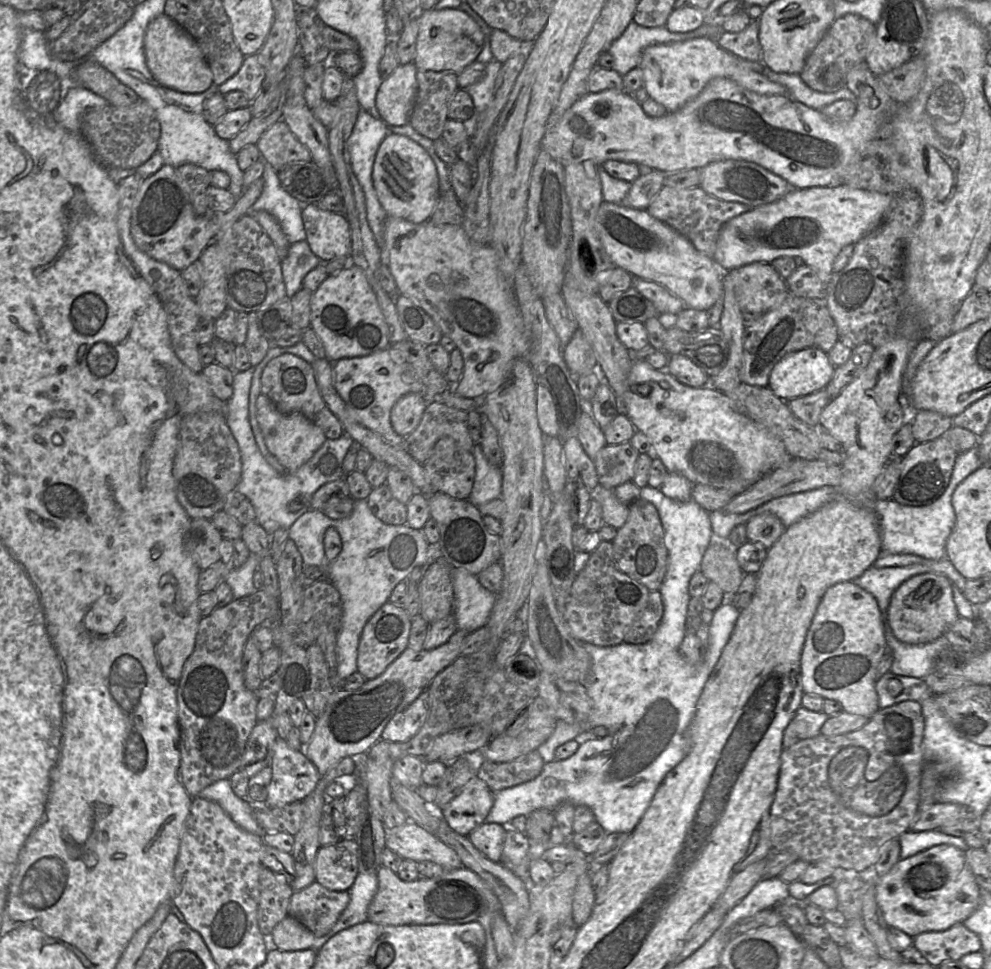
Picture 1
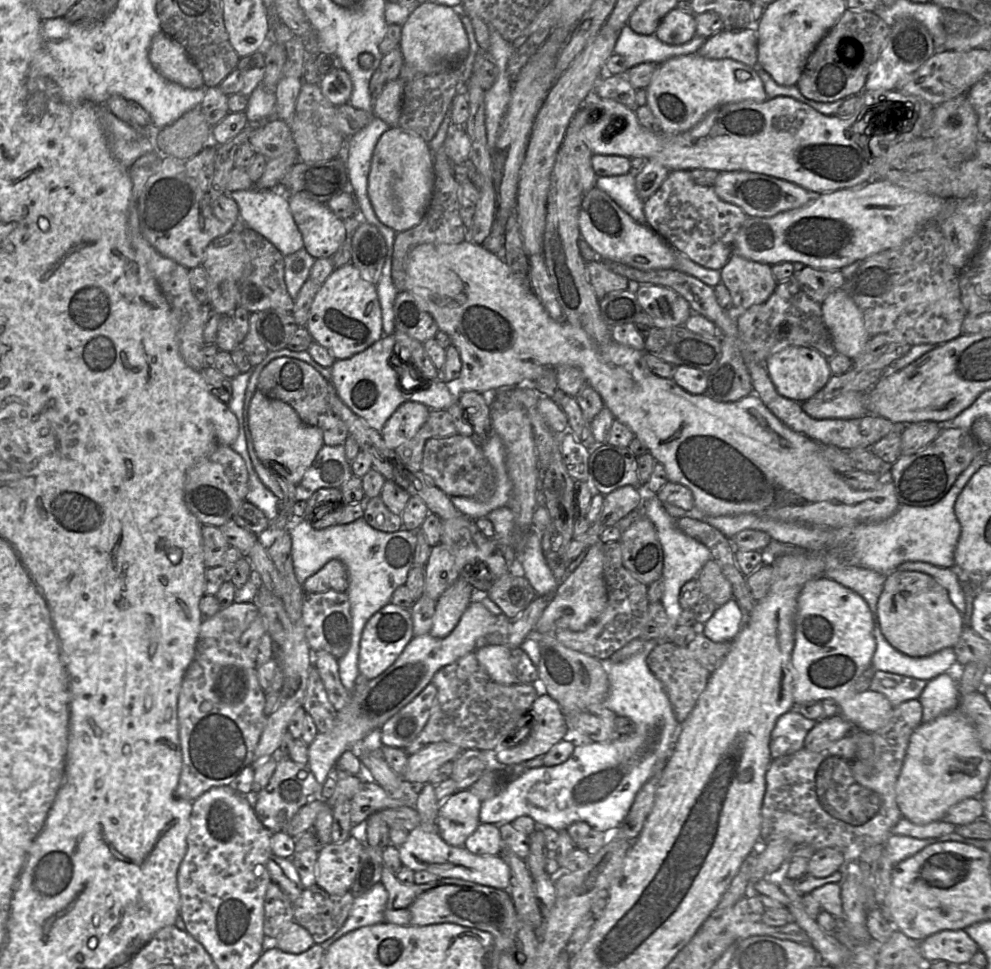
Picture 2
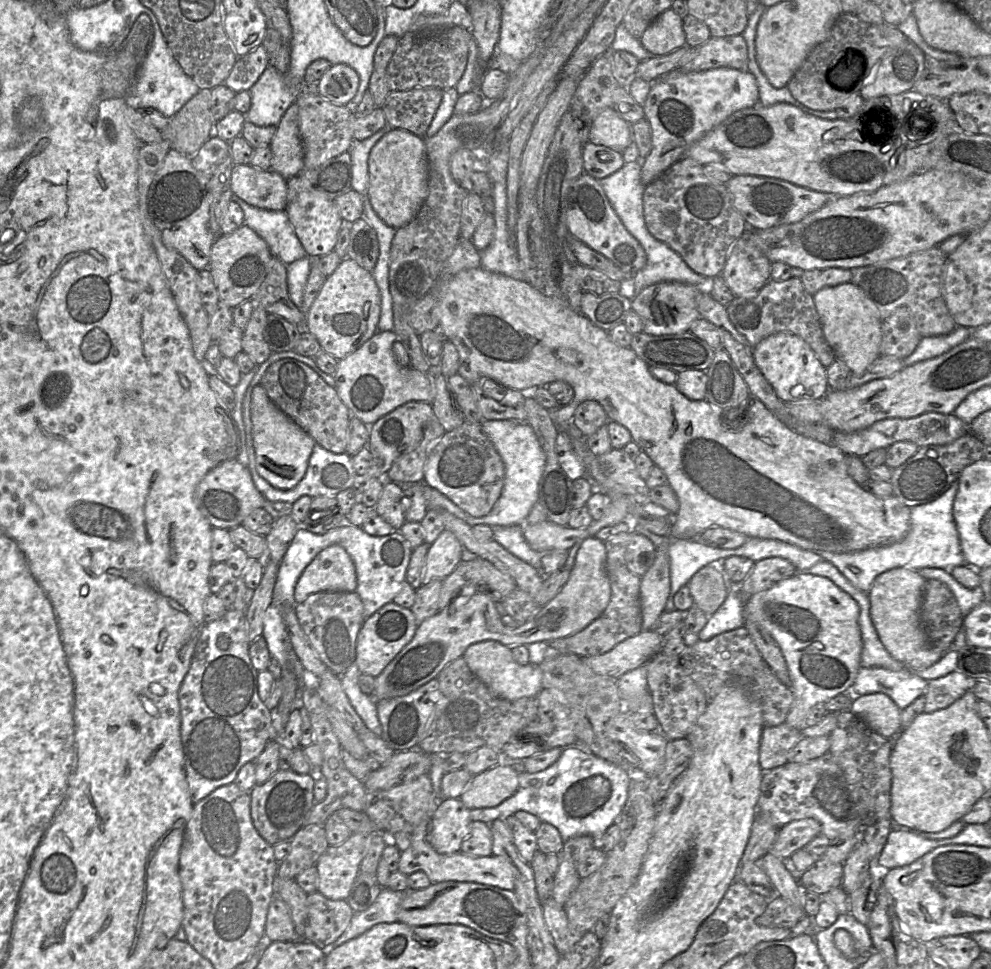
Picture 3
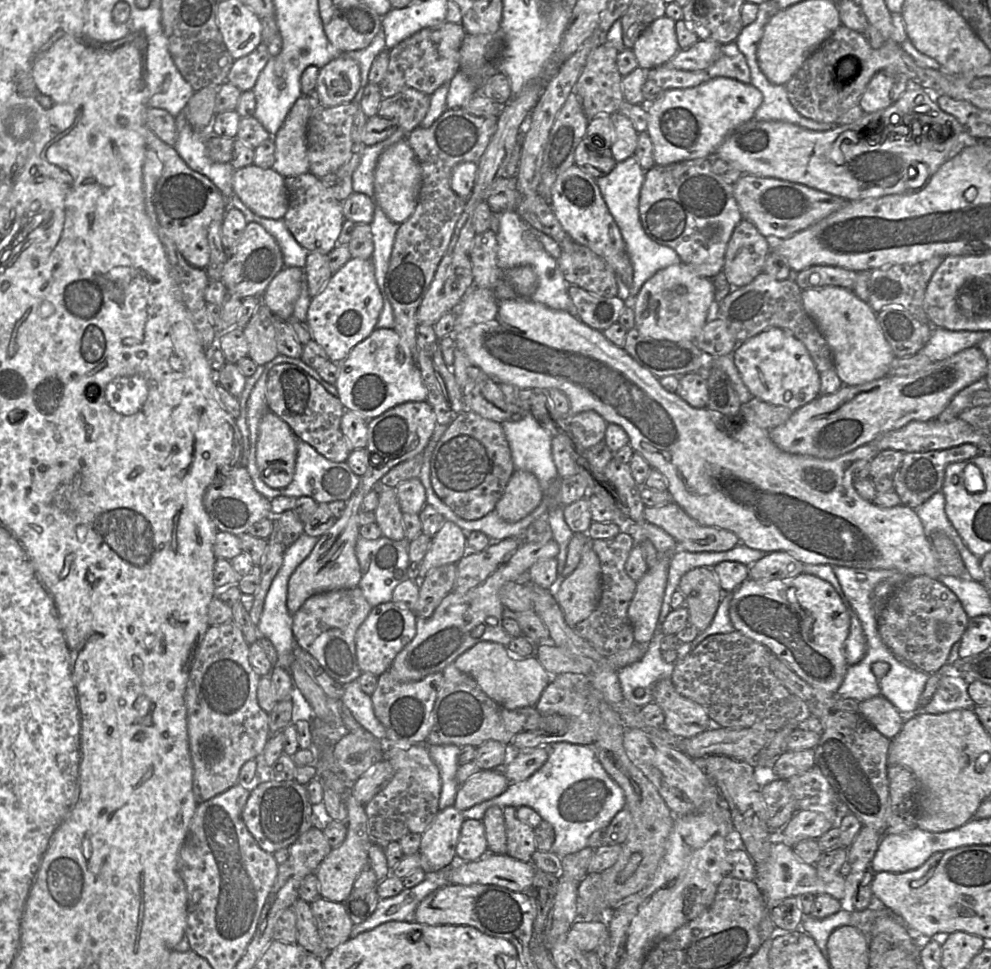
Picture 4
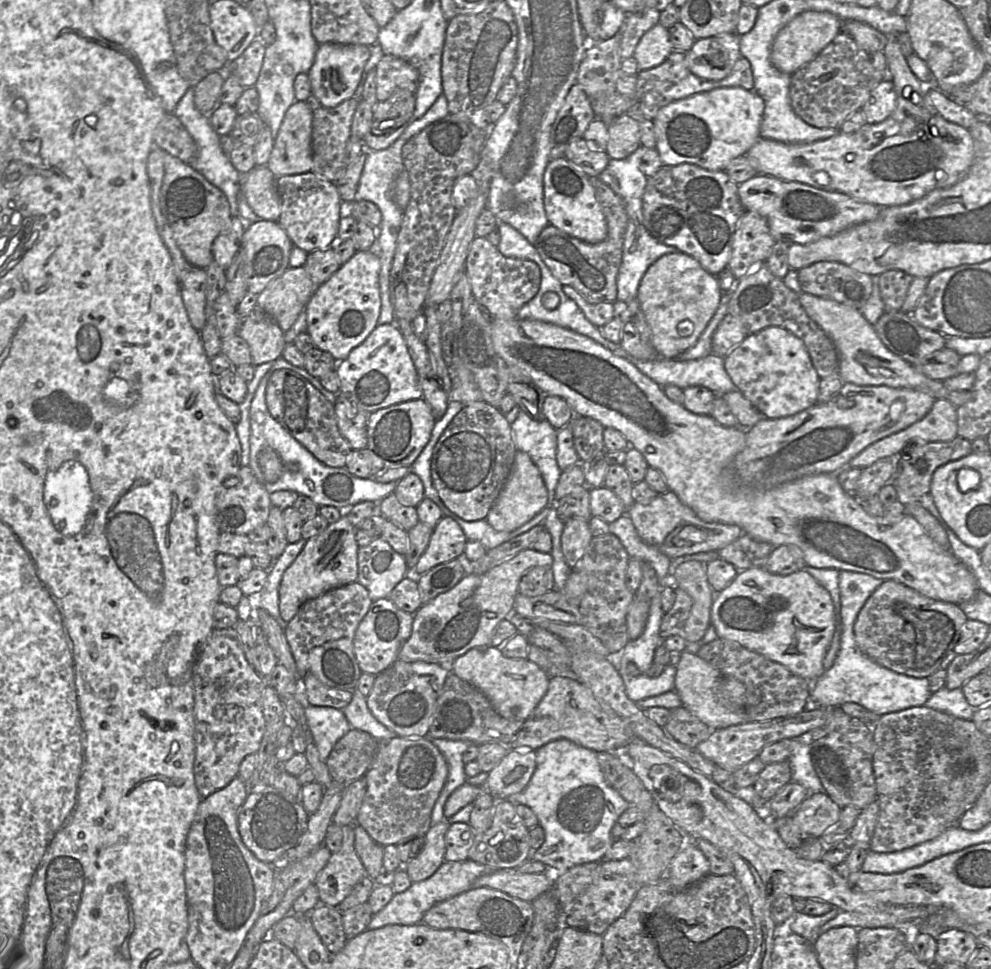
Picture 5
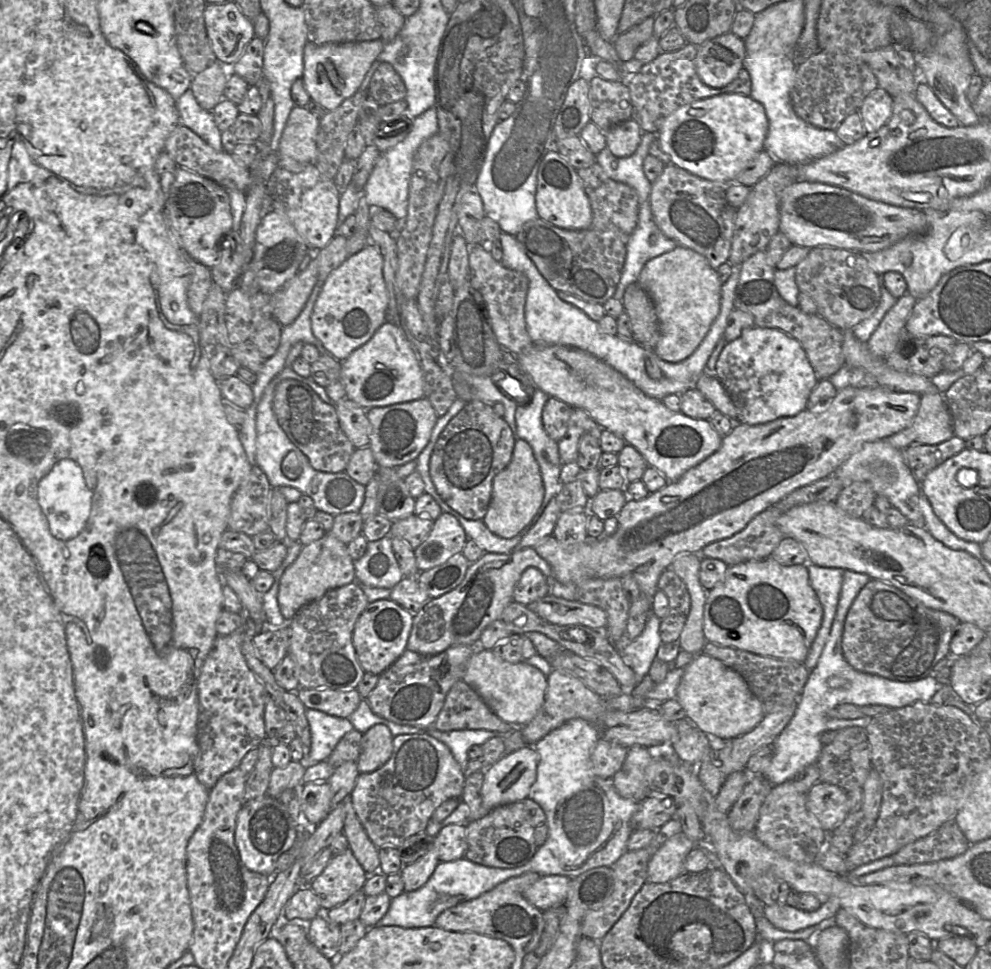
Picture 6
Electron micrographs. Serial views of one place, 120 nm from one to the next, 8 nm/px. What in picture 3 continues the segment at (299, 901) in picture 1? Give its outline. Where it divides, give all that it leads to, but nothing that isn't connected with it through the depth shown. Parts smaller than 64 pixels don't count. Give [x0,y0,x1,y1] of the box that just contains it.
[304,891,353,948]

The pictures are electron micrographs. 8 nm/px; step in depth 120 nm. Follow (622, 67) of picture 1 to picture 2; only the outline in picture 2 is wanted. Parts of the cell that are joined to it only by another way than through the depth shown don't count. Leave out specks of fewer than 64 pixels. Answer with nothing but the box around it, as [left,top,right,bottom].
[614,23,708,68]

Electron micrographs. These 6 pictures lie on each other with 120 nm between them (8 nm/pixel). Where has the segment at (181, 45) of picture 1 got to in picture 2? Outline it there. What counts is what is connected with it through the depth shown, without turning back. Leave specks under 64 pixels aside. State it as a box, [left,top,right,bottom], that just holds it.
[149,32,204,89]

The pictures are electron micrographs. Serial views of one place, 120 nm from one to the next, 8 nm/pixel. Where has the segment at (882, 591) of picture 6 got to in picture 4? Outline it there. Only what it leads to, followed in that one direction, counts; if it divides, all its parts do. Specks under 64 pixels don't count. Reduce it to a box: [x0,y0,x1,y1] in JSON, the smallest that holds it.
[878,575,969,674]

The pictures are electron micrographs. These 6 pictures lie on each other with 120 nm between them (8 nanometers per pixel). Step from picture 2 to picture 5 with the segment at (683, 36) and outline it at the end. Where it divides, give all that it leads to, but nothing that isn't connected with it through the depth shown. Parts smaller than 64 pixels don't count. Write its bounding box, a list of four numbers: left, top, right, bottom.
[633,23,673,71]

